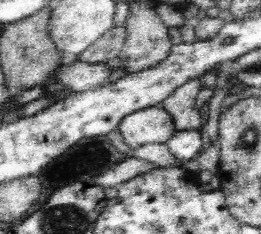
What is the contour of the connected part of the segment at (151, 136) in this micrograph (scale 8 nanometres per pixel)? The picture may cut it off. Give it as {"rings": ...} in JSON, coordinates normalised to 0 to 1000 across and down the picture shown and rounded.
{"rings":[[[617,449],[498,483],[448,534],[471,603],[506,641],[579,611],[640,611],[670,568],[663,496]]]}

